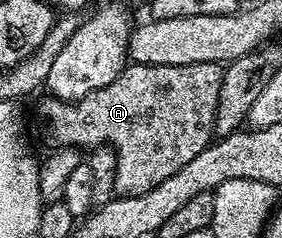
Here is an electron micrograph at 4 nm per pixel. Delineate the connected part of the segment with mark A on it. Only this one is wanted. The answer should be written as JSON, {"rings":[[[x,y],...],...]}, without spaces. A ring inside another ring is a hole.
{"rings":[[[139,62],[127,64],[120,72],[120,76],[116,76],[116,80],[112,80],[112,84],[104,84],[104,88],[96,88],[96,92],[88,92],[88,96],[84,96],[75,102],[62,102],[59,98],[46,96],[46,99],[38,106],[38,118],[42,121],[47,136],[54,141],[53,145],[55,147],[72,146],[83,148],[82,146],[86,146],[85,148],[93,148],[105,145],[111,146],[116,152],[115,195],[120,198],[144,196],[144,192],[152,192],[152,188],[156,188],[156,184],[164,184],[164,180],[168,180],[168,176],[172,176],[172,172],[180,172],[180,168],[184,168],[184,164],[188,164],[188,160],[200,156],[200,152],[204,152],[204,148],[210,145],[215,137],[214,121],[216,120],[216,108],[220,100],[222,71],[223,67],[219,64],[140,64]]]}

